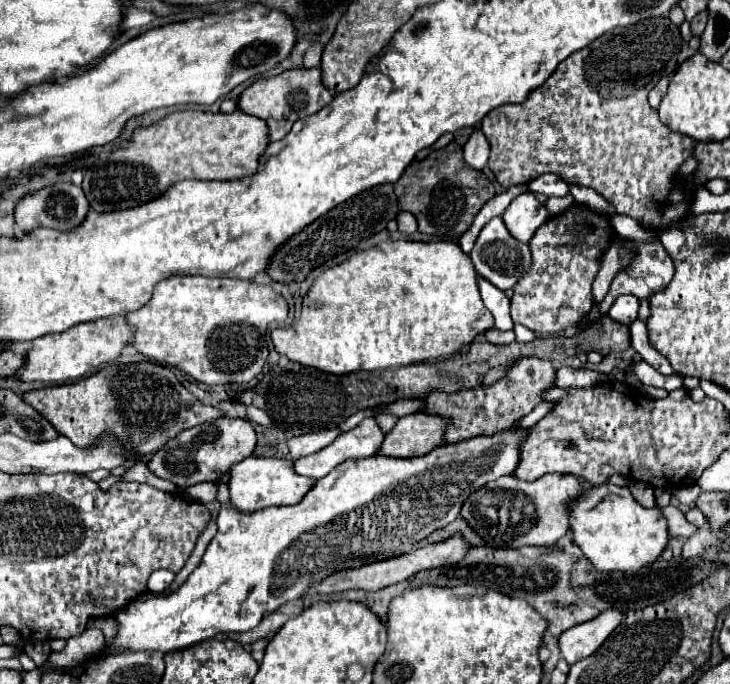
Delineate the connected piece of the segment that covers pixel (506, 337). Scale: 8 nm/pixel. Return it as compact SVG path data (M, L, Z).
M491 328L491 330L485 334L485 338L487 338L487 342L491 342L491 344L497 344L497 346L515 342L515 334L513 334L513 330L511 330L511 332L501 332L501 330L495 330L495 328Z

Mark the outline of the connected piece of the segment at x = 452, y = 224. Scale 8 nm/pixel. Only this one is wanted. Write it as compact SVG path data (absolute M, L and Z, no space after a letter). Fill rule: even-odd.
M451 142L445 148L431 150L425 158L415 160L397 180L395 194L399 198L399 208L417 218L423 234L457 240L471 226L483 204L495 196L495 188L481 170L475 170L465 162L463 148L457 142Z

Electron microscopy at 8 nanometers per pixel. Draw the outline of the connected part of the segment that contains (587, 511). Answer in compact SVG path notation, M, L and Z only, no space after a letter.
M601 484L591 490L583 490L583 498L569 506L573 542L599 572L637 572L639 568L655 562L671 538L665 516L657 508L641 506L627 486Z

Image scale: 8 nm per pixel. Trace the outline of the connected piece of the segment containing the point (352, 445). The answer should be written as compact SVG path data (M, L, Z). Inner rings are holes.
M365 418L353 430L339 434L337 440L327 448L299 458L295 462L295 472L319 480L349 458L363 458L369 456L369 452L377 452L383 436L385 434L379 430L377 422L373 418Z

